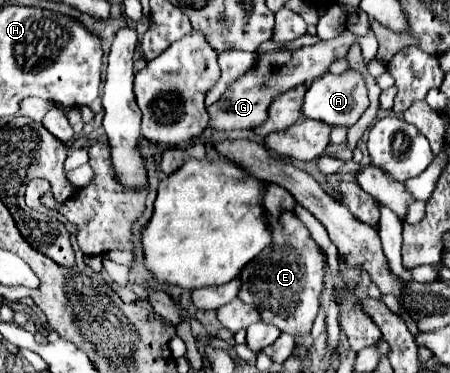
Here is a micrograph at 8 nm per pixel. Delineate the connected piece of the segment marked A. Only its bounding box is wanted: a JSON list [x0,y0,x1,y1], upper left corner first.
[303,69,369,127]

